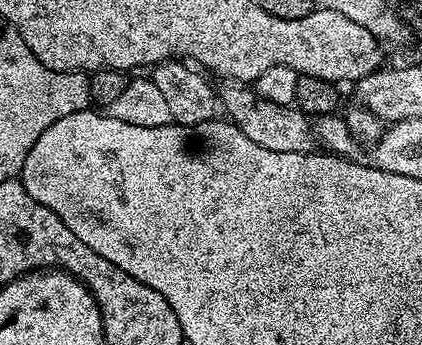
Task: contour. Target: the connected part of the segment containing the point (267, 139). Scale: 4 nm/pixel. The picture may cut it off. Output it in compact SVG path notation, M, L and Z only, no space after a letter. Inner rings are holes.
M223 80L217 86L220 109L223 114L260 147L281 153L313 153L316 149L316 129L311 118L301 109L289 105L276 105L260 99L244 81ZM222 85L222 86L221 86ZM227 113L227 114L226 114Z

